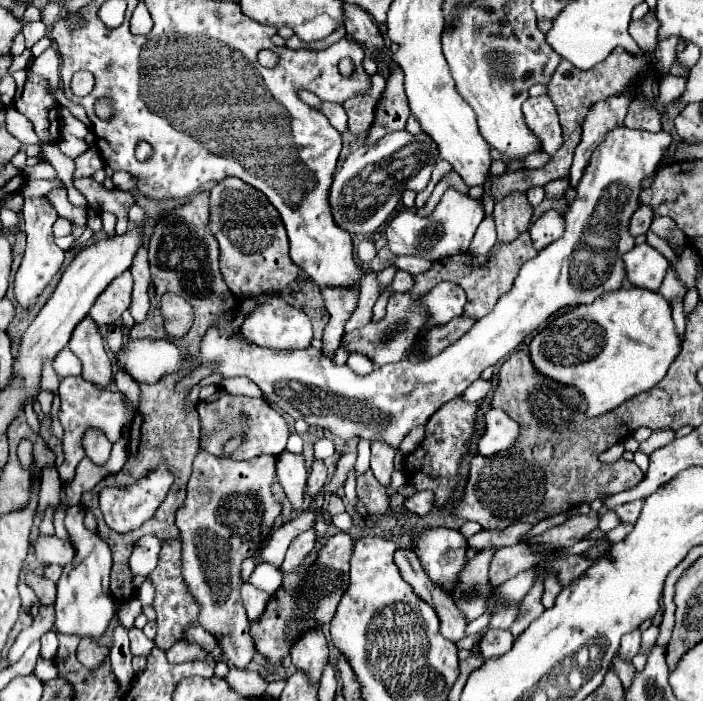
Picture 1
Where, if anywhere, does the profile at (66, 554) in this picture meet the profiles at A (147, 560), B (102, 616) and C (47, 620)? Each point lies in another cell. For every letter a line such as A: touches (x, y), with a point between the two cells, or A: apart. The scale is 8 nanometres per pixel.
A: apart
B: touches (74, 554)
C: apart

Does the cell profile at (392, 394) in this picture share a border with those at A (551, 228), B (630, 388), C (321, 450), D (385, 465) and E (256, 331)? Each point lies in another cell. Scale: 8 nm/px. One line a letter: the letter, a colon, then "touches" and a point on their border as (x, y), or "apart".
A: touches (560, 236)
B: touches (598, 296)
C: touches (331, 438)
D: touches (391, 446)
E: touches (273, 348)

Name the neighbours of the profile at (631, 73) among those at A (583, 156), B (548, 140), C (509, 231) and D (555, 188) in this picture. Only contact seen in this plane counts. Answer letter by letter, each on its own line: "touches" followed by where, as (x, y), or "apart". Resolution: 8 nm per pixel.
A: touches (585, 119)
B: touches (558, 121)
C: touches (509, 193)
D: touches (554, 179)

